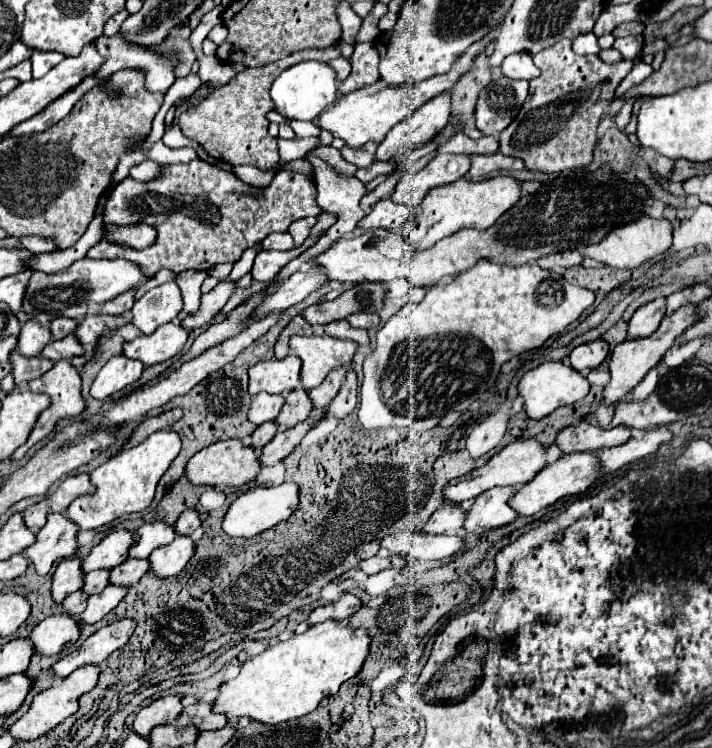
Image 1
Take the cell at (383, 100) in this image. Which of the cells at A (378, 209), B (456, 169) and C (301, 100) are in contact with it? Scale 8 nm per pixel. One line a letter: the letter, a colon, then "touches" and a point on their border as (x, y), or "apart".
A: apart
B: apart
C: touches (327, 108)

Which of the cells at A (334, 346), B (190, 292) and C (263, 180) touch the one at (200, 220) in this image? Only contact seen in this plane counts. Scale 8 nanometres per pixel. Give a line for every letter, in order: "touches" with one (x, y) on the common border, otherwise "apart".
A: apart
B: touches (192, 269)
C: touches (251, 184)

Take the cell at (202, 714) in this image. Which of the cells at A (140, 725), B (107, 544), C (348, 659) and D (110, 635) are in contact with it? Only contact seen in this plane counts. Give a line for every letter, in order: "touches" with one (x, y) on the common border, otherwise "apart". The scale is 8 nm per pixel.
A: touches (179, 715)
B: apart
C: touches (220, 712)
D: apart

